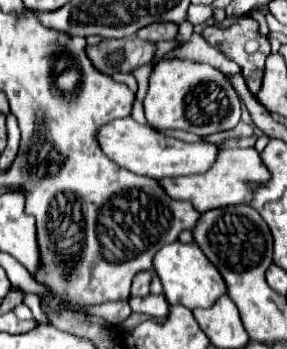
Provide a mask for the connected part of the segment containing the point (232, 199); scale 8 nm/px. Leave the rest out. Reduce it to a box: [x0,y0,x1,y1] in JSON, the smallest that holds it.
[160,147,270,213]

